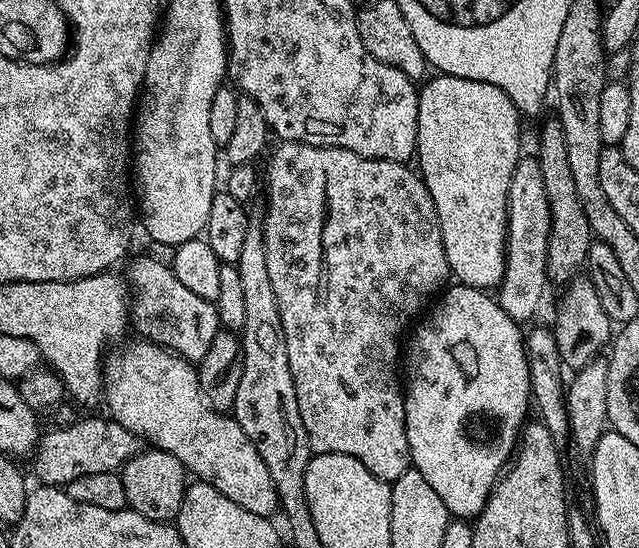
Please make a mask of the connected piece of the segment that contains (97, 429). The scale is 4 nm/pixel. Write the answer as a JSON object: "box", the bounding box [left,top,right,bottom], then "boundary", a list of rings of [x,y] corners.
{"box":[34,418,142,487],"boundary":[[[86,418],[70,428],[58,428],[39,439],[34,454],[34,472],[38,481],[49,487],[65,487],[75,478],[84,474],[112,472],[121,469],[123,464],[142,450],[141,437],[120,426],[115,420]]]}

